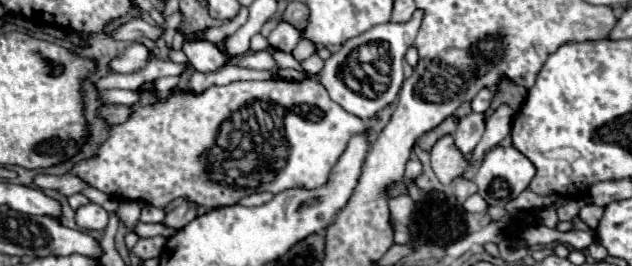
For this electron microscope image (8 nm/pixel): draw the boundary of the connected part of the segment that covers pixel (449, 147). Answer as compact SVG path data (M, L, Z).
M442 136L430 150L430 158L432 158L432 170L444 186L448 186L454 178L462 176L468 168L468 160L454 146L452 136Z

